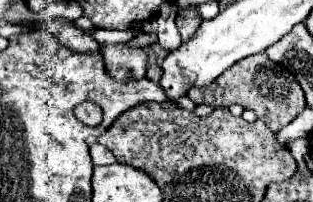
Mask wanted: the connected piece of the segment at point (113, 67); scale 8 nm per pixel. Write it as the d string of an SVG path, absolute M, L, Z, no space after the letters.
M123 44L101 46L101 54L105 58L105 70L113 80L133 82L145 78L147 56L141 48L129 50Z

